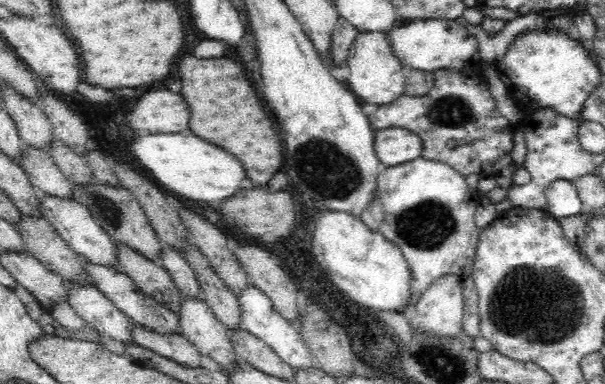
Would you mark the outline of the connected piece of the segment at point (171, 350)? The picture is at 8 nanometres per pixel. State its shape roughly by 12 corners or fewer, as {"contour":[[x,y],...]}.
{"contour":[[132,322],[140,347],[189,367],[202,354],[180,333],[158,333]]}

